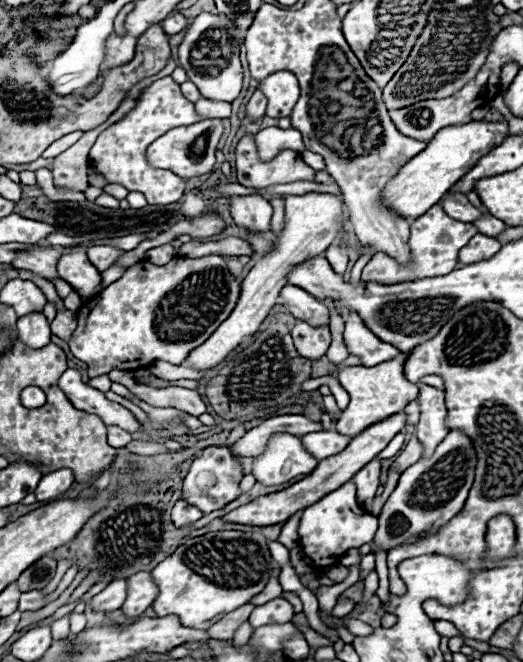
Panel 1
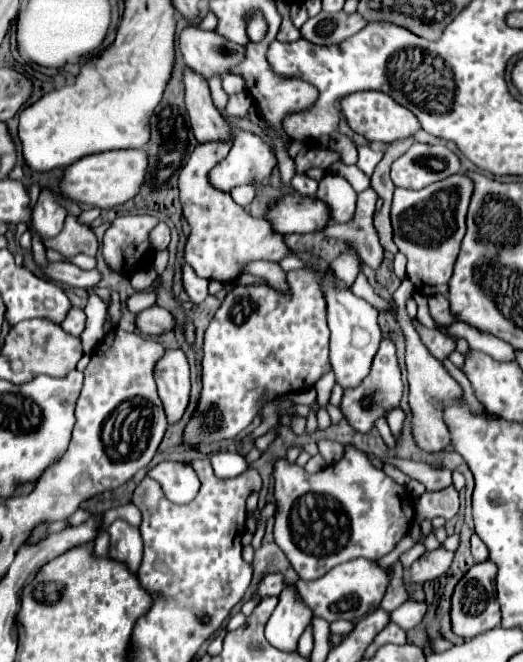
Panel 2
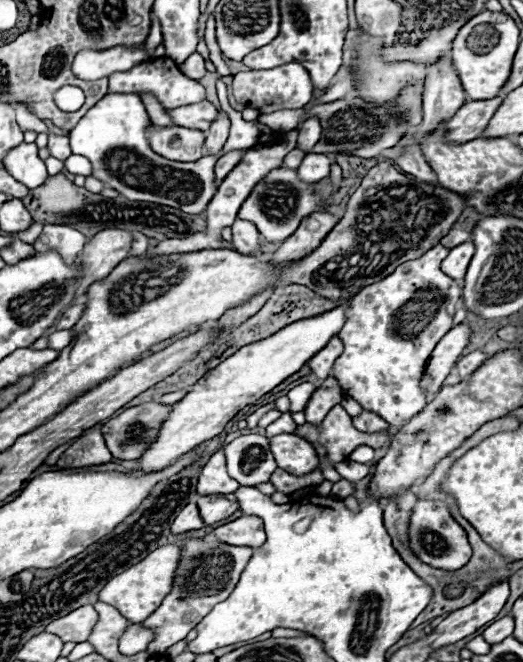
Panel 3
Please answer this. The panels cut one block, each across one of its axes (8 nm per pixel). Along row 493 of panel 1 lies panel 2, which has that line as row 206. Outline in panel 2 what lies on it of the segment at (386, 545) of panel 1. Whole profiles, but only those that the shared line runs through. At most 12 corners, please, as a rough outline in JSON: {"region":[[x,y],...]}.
{"region":[[474,182],[396,188],[392,226],[424,296],[448,294]]}

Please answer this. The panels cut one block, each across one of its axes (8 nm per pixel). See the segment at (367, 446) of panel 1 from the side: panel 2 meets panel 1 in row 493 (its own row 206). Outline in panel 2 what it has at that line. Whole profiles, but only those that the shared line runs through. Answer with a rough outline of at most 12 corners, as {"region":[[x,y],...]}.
{"region":[[292,194],[270,208],[280,234],[320,232],[330,206]]}

